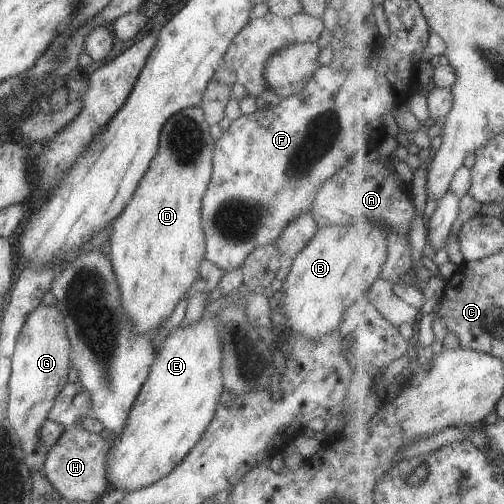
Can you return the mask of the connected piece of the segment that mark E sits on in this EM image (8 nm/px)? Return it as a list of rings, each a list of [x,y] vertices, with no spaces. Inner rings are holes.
[[[216,315],[201,316],[196,323],[187,321],[184,321],[185,326],[177,326],[162,340],[161,349],[156,352],[147,378],[127,411],[123,428],[111,442],[109,441],[106,454],[106,481],[109,491],[118,488],[125,488],[128,492],[136,491],[169,474],[201,438],[215,414],[223,389],[220,370],[222,350],[216,328]]]

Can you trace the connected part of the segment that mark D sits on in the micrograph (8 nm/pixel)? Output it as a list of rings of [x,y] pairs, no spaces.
[[[200,106],[187,107],[172,114],[161,127],[155,156],[141,177],[131,200],[112,222],[108,257],[119,285],[123,310],[134,333],[161,326],[197,279],[196,269],[204,258],[200,206],[210,181],[214,141]]]

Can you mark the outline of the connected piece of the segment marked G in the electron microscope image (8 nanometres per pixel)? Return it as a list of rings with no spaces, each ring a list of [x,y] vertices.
[[[39,303],[19,329],[10,362],[8,380],[7,420],[20,440],[24,463],[29,472],[33,467],[40,471],[47,447],[40,444],[36,432],[47,415],[55,397],[67,383],[70,344],[67,338],[64,318],[55,304]]]

